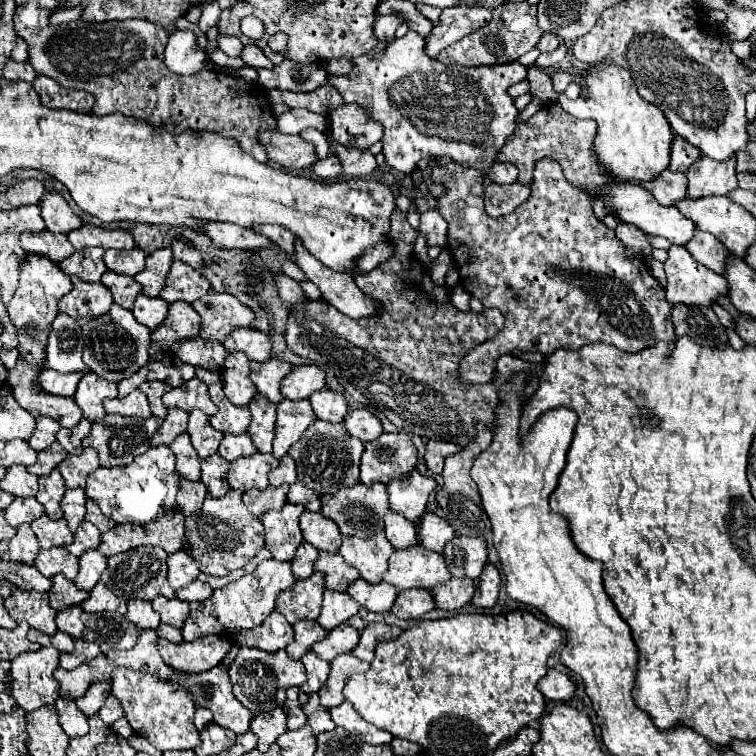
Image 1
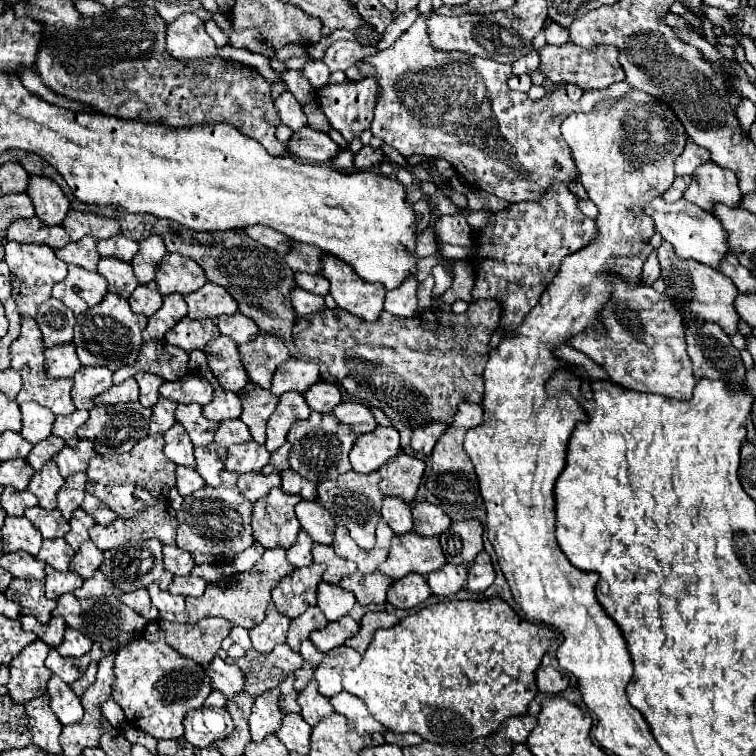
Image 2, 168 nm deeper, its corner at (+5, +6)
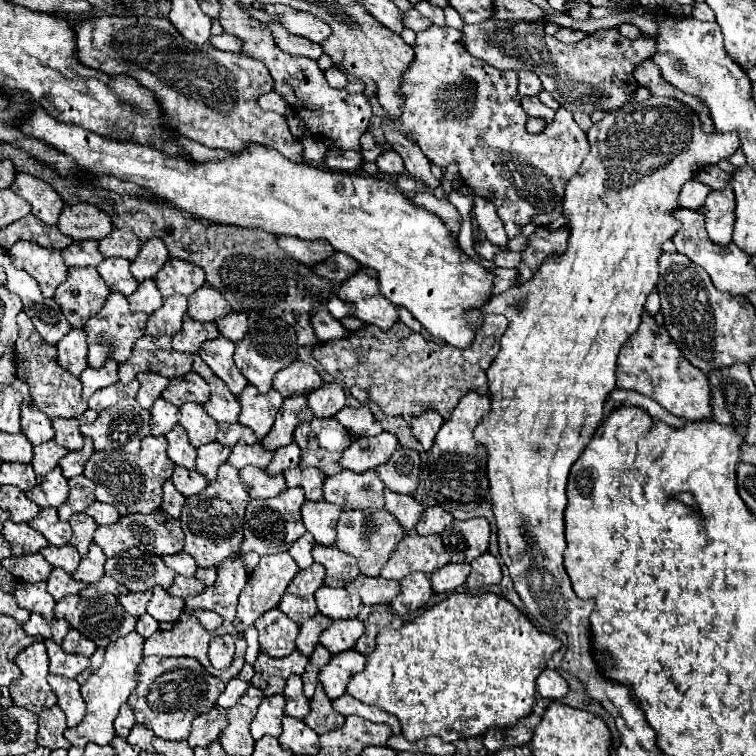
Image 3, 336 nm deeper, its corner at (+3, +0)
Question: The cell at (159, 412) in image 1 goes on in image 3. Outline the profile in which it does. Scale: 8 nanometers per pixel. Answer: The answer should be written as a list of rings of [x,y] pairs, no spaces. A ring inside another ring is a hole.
[[[139,373],[137,375],[137,381],[139,381],[139,391],[137,391],[137,401],[143,409],[149,409],[163,393],[163,389],[167,387],[169,379],[167,377],[161,377],[157,373]]]

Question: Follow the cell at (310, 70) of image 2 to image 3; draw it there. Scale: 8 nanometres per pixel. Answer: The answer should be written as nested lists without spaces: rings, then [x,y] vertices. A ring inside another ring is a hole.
[[[329,67],[329,69],[325,71],[325,75],[327,75],[327,83],[329,83],[331,87],[335,87],[335,89],[343,89],[343,87],[347,85],[347,77],[345,77],[339,69],[335,69],[335,67]]]

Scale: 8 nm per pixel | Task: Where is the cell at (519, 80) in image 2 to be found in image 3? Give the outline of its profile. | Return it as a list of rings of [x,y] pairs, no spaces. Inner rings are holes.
[[[523,97],[521,99],[521,105],[523,105],[525,113],[531,115],[531,117],[549,117],[547,119],[547,125],[551,123],[551,119],[555,115],[555,111],[551,107],[547,107],[547,105],[543,105],[539,97]]]

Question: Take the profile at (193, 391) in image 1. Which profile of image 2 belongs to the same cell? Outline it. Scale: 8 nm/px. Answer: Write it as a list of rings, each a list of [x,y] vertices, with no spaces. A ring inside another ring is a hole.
[[[187,373],[177,381],[165,381],[159,389],[161,397],[167,397],[175,403],[199,403],[207,405],[213,399],[213,387],[207,379]]]

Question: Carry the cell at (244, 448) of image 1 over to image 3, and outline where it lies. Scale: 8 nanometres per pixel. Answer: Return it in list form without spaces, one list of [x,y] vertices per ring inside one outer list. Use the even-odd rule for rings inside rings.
[[[241,423],[235,425],[219,425],[217,431],[217,441],[225,447],[233,447],[237,441],[245,441],[245,443],[255,443],[255,433],[249,427],[243,427]]]

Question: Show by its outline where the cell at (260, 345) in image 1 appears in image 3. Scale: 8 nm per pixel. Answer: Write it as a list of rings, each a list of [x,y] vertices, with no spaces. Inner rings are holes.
[[[233,311],[231,315],[225,315],[223,319],[215,321],[221,337],[231,339],[233,343],[239,343],[247,335],[247,315]]]

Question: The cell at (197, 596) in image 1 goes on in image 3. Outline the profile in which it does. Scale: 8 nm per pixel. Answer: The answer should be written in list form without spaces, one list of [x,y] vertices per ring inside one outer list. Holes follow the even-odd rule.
[[[177,575],[177,577],[175,577],[175,583],[167,589],[167,593],[173,595],[173,597],[185,599],[185,597],[191,597],[191,595],[199,595],[203,589],[205,589],[205,583],[203,583],[203,581],[199,581],[199,579],[195,579],[195,577],[187,579],[187,577]]]

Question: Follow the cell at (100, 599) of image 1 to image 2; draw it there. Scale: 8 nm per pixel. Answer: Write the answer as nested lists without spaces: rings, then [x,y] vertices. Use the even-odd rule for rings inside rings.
[[[97,571],[91,579],[87,579],[77,591],[79,597],[97,597],[97,595],[111,595],[113,593],[113,585],[107,581],[107,577]]]

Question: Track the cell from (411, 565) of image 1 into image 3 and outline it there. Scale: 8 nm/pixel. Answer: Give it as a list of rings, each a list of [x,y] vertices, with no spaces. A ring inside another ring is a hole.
[[[405,535],[391,559],[383,565],[381,577],[385,579],[403,579],[403,567],[409,571],[421,571],[421,573],[433,573],[449,563],[449,555],[441,543],[439,535]]]

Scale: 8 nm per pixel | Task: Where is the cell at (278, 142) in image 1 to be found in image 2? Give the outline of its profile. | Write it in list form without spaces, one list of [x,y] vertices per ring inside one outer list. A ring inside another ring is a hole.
[[[305,125],[293,133],[287,151],[299,157],[301,161],[325,163],[331,161],[341,151],[341,147],[327,133],[319,133],[309,125]]]

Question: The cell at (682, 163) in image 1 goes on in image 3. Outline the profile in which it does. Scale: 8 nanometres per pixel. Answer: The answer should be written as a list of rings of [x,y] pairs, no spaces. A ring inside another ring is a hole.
[[[719,161],[717,165],[709,165],[701,171],[697,171],[695,179],[713,187],[713,189],[721,189],[721,187],[729,185],[729,179],[731,179],[733,171],[735,171],[735,167],[729,161]]]

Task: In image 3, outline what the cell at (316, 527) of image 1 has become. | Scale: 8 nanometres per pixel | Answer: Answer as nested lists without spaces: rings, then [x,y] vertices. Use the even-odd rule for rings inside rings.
[[[305,501],[301,507],[301,517],[305,523],[305,529],[315,537],[315,541],[323,547],[331,547],[335,543],[335,527],[339,521],[339,507],[327,503],[327,501]]]

